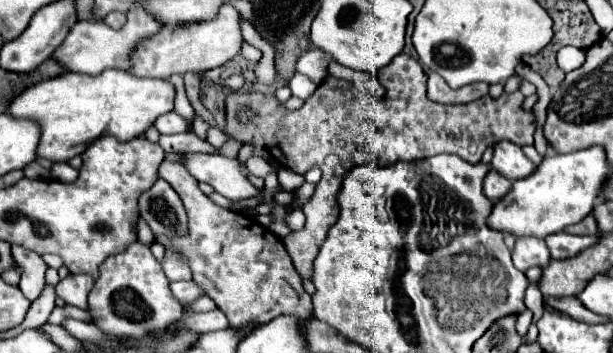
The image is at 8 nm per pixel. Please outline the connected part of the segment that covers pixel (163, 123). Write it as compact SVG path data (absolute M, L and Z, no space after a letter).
M170 111L170 113L164 113L162 117L158 117L158 119L154 121L154 127L156 127L162 135L164 135L164 133L184 133L186 127L188 127L188 123L186 123L178 113Z

